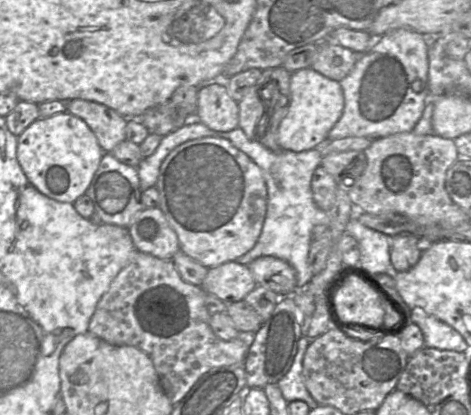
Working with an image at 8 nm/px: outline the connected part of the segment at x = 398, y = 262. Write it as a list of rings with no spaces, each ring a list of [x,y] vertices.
[[[400,233],[390,238],[390,260],[396,272],[412,268],[422,253],[422,240],[410,233]]]

